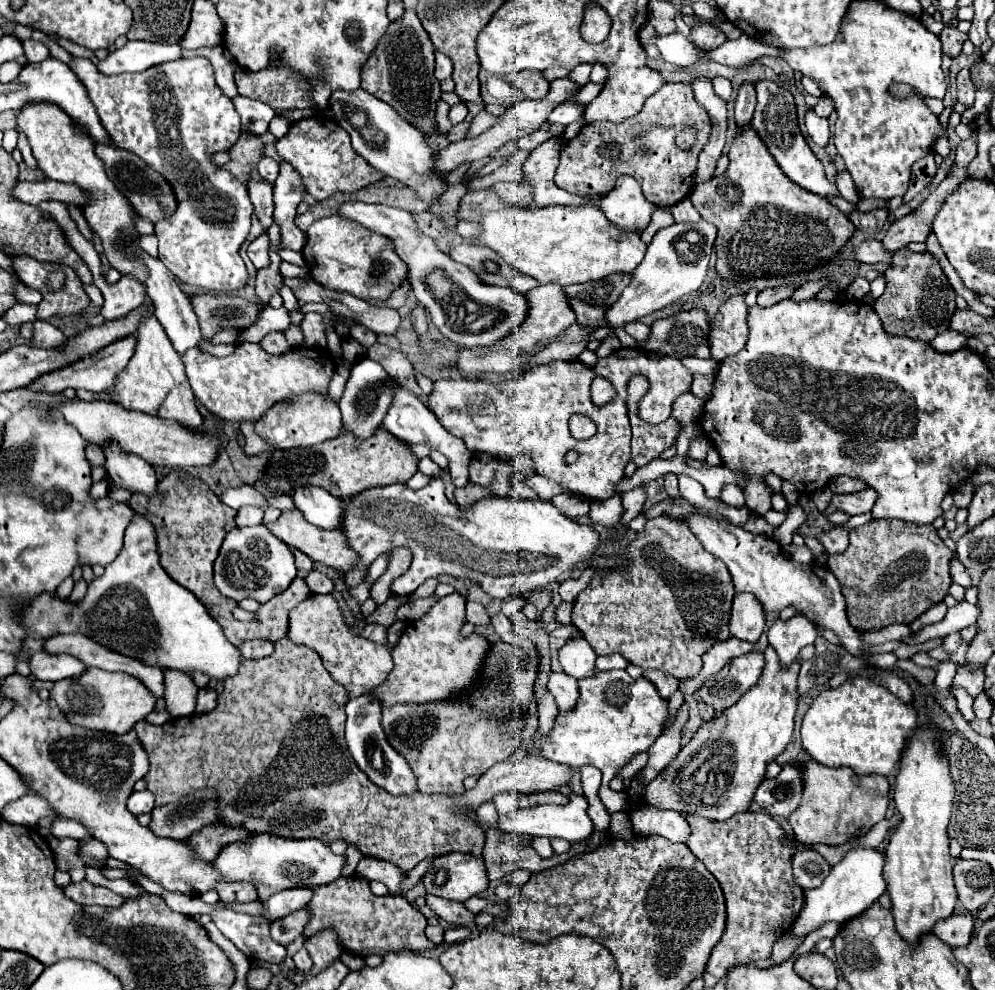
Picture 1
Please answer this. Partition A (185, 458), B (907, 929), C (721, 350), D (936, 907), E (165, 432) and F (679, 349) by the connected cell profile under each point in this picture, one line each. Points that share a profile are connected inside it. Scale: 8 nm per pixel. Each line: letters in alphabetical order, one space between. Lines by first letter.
A E
B D
C
F

